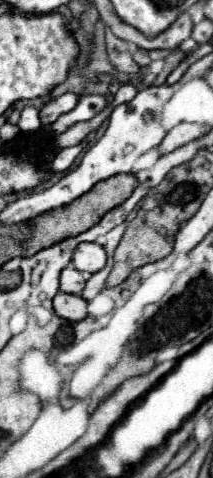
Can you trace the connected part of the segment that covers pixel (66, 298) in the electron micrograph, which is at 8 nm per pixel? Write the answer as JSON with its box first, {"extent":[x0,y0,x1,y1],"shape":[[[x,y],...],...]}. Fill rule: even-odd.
{"extent":[53,292,87,322],"shape":[[[59,292],[53,298],[53,308],[59,318],[65,318],[69,322],[79,322],[87,316],[87,300],[83,300],[81,296],[75,296],[75,294]]]}

